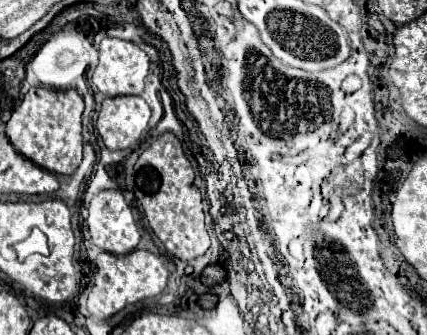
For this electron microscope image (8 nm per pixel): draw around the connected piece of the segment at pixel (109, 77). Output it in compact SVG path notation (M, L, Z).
M104 38L100 42L100 62L90 82L106 96L142 94L148 76L148 56L134 42Z

